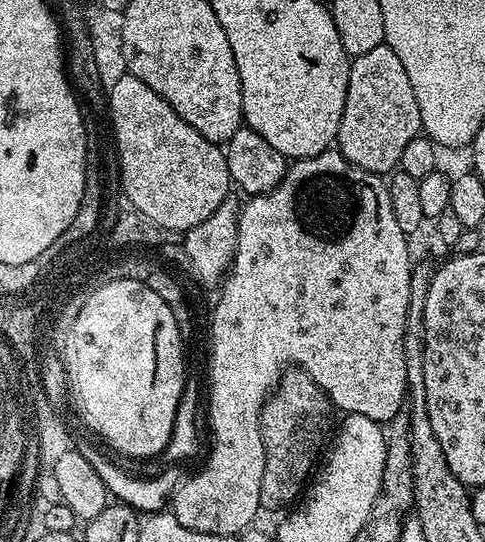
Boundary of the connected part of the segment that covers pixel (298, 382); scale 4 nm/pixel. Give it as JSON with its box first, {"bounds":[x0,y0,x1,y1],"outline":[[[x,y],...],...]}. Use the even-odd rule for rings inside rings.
{"bounds":[260,369,332,508],"outline":[[[301,369],[287,370],[278,386],[266,396],[266,404],[260,413],[260,437],[264,441],[264,481],[260,481],[263,508],[289,508],[303,494],[319,462],[322,442],[326,438],[327,442],[332,435],[330,411],[329,395],[307,371]]]}

